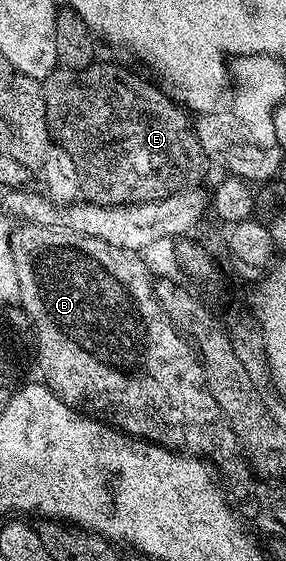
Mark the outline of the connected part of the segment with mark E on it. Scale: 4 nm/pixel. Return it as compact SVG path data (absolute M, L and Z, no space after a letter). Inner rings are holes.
M95 62L80 70L54 67L45 73L41 85L50 135L53 143L72 154L76 174L80 174L81 199L85 203L120 206L152 202L195 187L205 174L206 151L194 133L191 113L173 95L165 96L144 77L118 64Z

